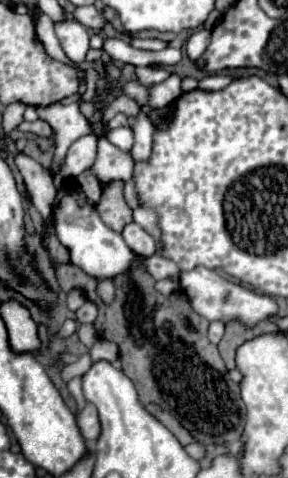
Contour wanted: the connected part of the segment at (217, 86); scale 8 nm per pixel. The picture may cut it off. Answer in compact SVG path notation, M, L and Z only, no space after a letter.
M213 74L199 81L198 87L210 92L219 91L228 86L234 79L235 77L230 75Z

